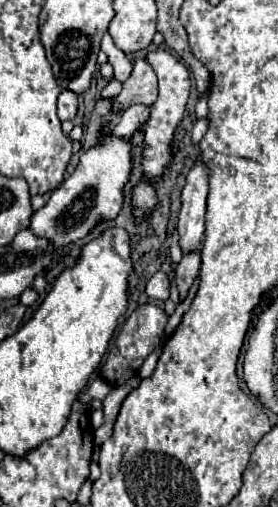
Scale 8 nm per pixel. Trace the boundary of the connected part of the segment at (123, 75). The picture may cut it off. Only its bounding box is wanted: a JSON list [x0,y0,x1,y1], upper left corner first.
[101,33,133,83]

